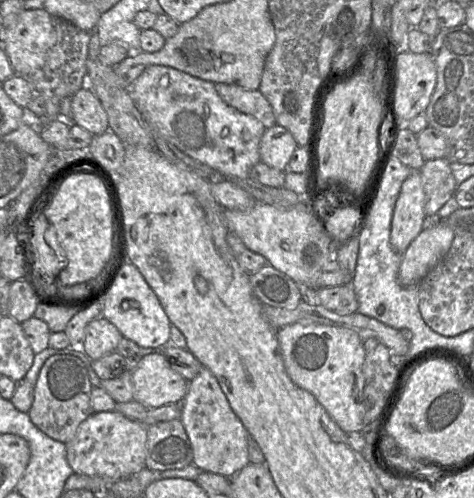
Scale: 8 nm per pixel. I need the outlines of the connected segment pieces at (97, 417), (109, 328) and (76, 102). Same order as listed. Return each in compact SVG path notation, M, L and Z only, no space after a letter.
M117 411L93 413L65 443L68 464L77 474L101 476L113 482L136 474L146 467L147 427Z
M104 317L91 321L85 327L82 351L93 361L114 352L123 338L119 330Z
M81 88L71 97L72 124L76 124L96 136L106 132L108 127L107 114L92 89Z

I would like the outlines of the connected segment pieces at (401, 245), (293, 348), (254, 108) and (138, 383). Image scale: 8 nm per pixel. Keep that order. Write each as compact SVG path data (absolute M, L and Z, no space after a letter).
M412 171L402 184L392 217L390 243L397 253L404 254L412 241L422 232L425 218L423 180L420 171Z
M317 323L287 325L277 331L284 366L291 380L312 393L330 417L345 432L364 428L362 394L366 385L363 340L347 328Z
M216 83L215 89L226 104L242 113L252 115L266 129L276 125L272 107L259 89L247 90L238 85L226 83Z
M162 353L141 357L131 373L133 400L148 408L169 404L180 404L184 399L189 382L174 371Z

